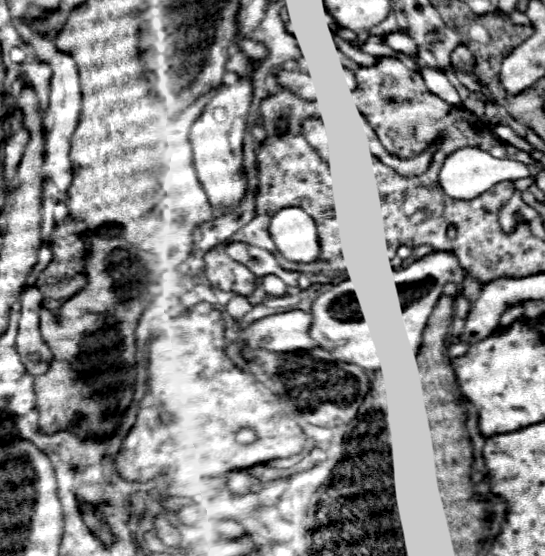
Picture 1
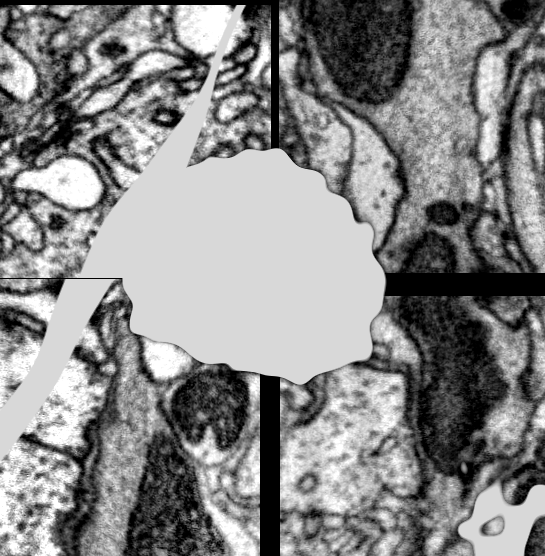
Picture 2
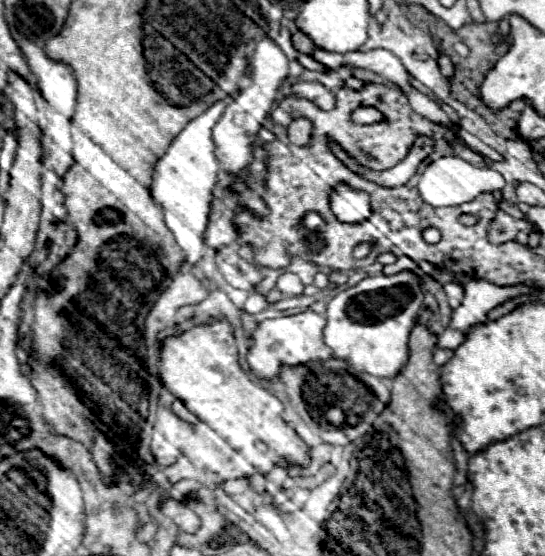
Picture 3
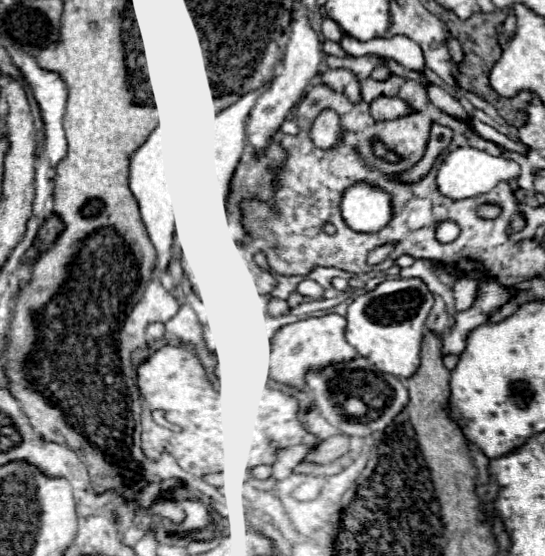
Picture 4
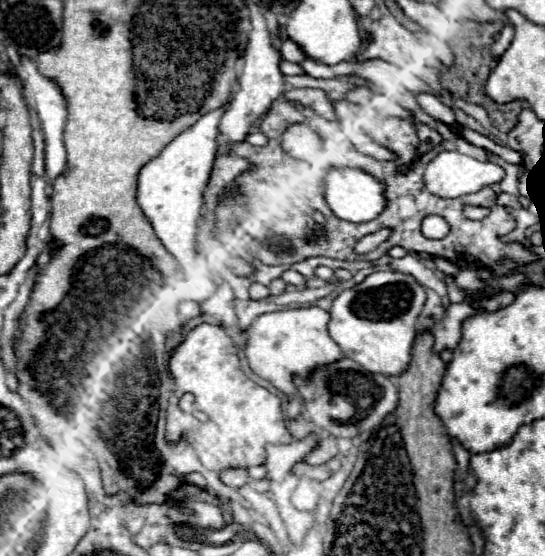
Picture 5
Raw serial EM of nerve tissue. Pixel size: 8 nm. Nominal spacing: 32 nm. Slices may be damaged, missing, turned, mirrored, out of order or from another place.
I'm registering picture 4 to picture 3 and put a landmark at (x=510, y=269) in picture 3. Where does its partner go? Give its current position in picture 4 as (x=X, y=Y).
(x=522, y=267)

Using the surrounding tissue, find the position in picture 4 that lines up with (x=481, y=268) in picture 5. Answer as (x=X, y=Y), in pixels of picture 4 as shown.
(x=487, y=273)

